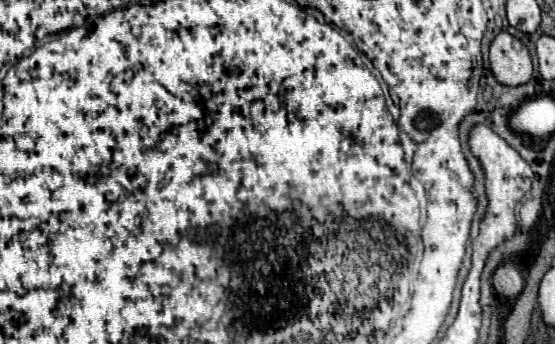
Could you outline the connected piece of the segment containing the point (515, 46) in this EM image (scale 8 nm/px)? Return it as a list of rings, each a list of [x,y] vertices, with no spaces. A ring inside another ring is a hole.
[[[500,32],[490,44],[490,68],[504,86],[520,86],[532,78],[532,58],[528,48],[508,32]]]

